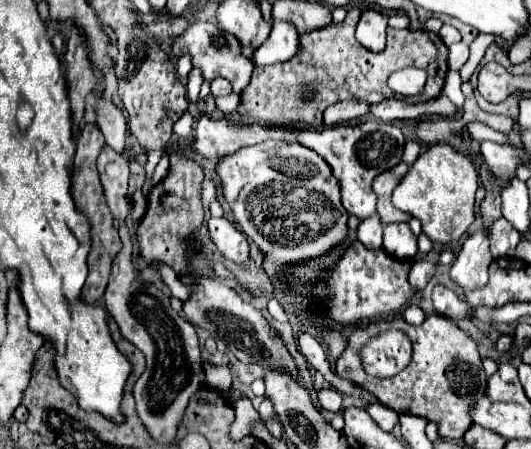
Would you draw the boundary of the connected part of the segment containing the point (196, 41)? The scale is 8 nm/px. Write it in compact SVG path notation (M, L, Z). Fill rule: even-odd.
M206 21L192 23L178 39L174 39L174 45L170 45L170 57L178 59L182 55L192 57L192 67L202 71L204 81L210 83L210 79L224 77L232 83L236 93L240 93L248 85L248 79L254 69L254 65L246 57L240 55L240 43L232 35L228 35L220 27L216 27L214 23L206 23Z

